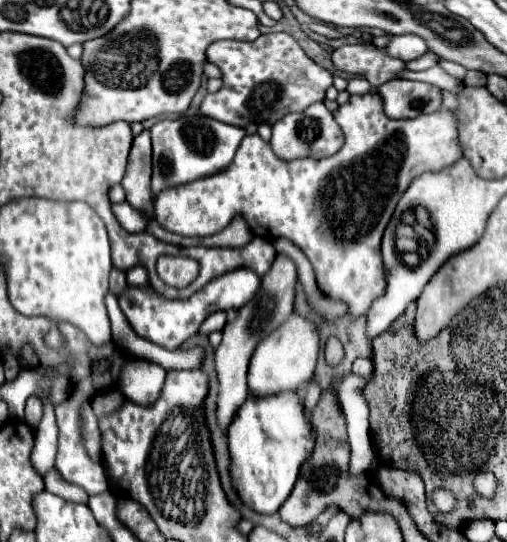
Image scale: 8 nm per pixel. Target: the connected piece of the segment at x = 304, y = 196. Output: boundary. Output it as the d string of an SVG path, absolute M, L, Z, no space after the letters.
M363 94L351 96L347 104L333 112L333 116L345 134L345 144L337 154L321 160L299 158L281 162L259 134L245 136L225 172L161 192L155 198L157 224L181 236L213 236L235 216L241 216L255 236L269 240L283 236L295 242L313 264L317 286L323 296L347 304L347 314L351 318L365 316L371 302L385 292L381 236L399 198L423 172L441 172L457 162L461 158L461 148L457 142L455 118L449 110L423 114L413 120L391 120L383 112L379 94Z

